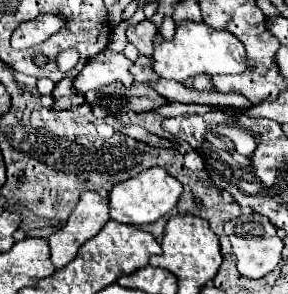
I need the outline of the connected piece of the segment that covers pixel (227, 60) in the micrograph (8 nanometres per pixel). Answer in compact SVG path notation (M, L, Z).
M185 20L175 28L171 40L155 44L153 70L165 80L183 82L183 78L193 78L199 74L241 74L247 68L247 56L243 44L231 36L227 30L213 30L203 22Z

